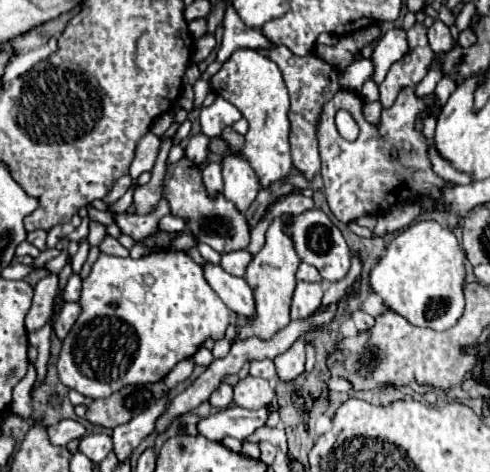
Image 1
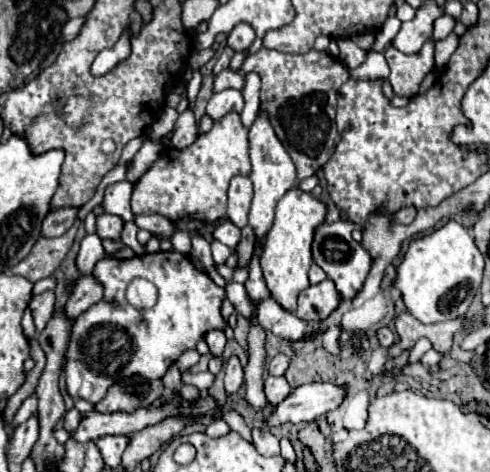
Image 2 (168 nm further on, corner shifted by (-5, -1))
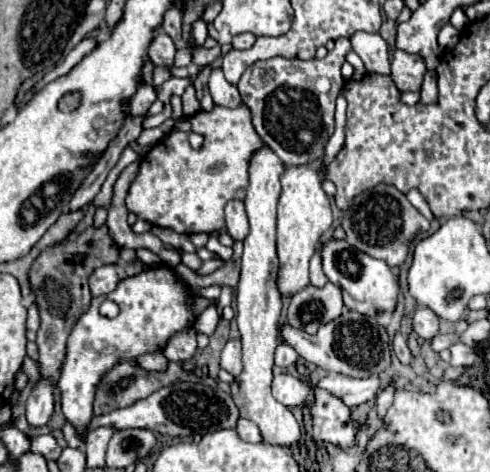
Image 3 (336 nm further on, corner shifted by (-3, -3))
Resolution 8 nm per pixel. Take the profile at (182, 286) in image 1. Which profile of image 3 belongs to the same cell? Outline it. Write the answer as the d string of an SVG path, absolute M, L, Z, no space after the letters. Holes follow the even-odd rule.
M166 264L148 268L132 278L122 280L112 294L92 298L86 314L76 322L68 338L68 354L62 366L58 388L62 392L62 412L66 420L78 430L82 442L86 440L86 428L92 420L92 402L94 390L100 378L118 362L134 362L136 356L158 350L172 334L190 328L196 316L210 304L206 298L192 298L186 284L174 274ZM104 300L112 300L120 306L116 318L104 318L98 312L98 306Z

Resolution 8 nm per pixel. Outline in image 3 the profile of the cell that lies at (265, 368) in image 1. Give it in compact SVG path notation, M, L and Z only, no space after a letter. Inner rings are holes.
M280 342L278 348L276 348L276 366L290 366L290 364L294 364L296 360L298 360L296 350L294 350L290 344Z

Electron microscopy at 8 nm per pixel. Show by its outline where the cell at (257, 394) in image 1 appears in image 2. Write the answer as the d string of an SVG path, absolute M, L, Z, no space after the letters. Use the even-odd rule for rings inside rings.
M268 376L264 380L264 394L266 394L270 404L280 404L288 396L288 392L290 392L290 386L288 386L284 376L280 376L280 378Z

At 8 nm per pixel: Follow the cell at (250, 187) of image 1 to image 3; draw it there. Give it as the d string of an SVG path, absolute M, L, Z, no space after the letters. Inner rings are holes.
M232 200L226 204L226 230L232 240L244 240L248 232L248 216L244 210L244 202Z

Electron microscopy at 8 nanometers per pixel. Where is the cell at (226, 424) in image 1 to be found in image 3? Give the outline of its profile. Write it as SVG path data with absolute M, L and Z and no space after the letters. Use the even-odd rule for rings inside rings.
M330 372L318 382L318 386L342 398L342 402L346 402L348 406L360 406L376 398L376 392L380 390L380 378L372 376L364 380L354 380L354 378L346 378L342 374Z

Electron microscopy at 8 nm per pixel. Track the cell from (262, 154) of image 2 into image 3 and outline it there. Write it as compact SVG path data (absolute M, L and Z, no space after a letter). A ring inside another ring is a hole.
M266 146L258 150L250 162L250 186L244 198L246 214L250 218L250 234L244 240L242 274L236 286L236 320L242 334L244 370L232 382L232 398L240 410L240 416L252 420L260 428L266 444L284 446L296 454L300 442L300 426L292 412L286 406L278 404L270 392L274 350L278 346L278 322L282 312L282 294L278 292L280 266L276 256L276 204L280 198L282 172L282 160Z

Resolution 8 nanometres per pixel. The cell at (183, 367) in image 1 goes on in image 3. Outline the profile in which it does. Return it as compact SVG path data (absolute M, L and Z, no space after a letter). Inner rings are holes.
M186 328L182 332L176 332L168 338L166 346L162 348L162 354L172 362L186 362L196 352L196 330Z

